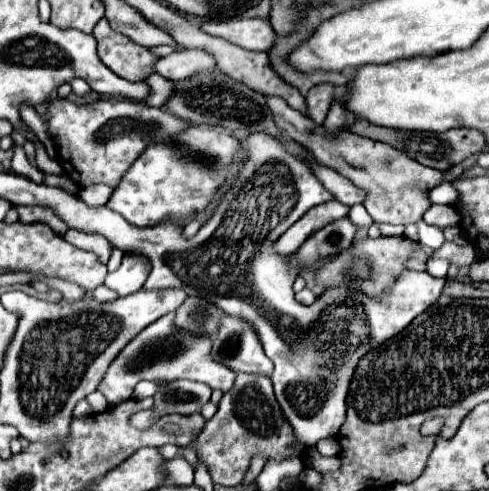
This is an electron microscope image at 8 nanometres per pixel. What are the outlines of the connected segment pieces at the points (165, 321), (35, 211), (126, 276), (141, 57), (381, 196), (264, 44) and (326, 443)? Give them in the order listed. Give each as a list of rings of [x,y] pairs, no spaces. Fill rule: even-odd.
[[[173,313],[161,317],[155,323],[151,323],[149,327],[145,327],[121,351],[121,355],[117,355],[117,359],[109,365],[109,371],[99,387],[99,391],[105,395],[109,405],[131,399],[133,389],[141,379],[149,379],[149,381],[191,379],[191,381],[207,383],[211,389],[219,389],[223,393],[227,393],[233,387],[237,373],[233,373],[227,367],[221,367],[221,363],[213,363],[213,359],[209,359],[211,339],[209,337],[193,337],[189,333],[179,333],[173,327],[171,319],[173,319]]]
[[[17,207],[21,223],[47,223],[57,235],[65,235],[65,223],[49,207]]]
[[[125,253],[121,267],[115,273],[107,275],[105,285],[117,291],[119,297],[125,297],[139,291],[145,279],[149,277],[149,273],[151,273],[151,261],[145,255]]]
[[[105,17],[95,25],[93,37],[97,39],[99,59],[113,73],[123,73],[123,79],[127,81],[141,81],[151,75],[151,67],[157,57],[147,47],[141,47],[125,35],[113,31]]]
[[[267,95],[265,99],[267,99],[267,107],[273,113],[273,121],[281,131],[285,131],[299,145],[307,147],[313,153],[315,161],[331,169],[337,169],[343,177],[349,177],[357,187],[363,187],[367,191],[363,205],[373,221],[407,225],[419,221],[421,215],[429,209],[429,191],[445,179],[441,171],[417,163],[407,153],[387,143],[373,141],[369,137],[361,137],[351,131],[343,131],[335,139],[327,139],[325,129],[321,125],[315,125],[311,119],[289,107],[281,97]]]
[[[201,19],[199,27],[215,37],[221,37],[233,45],[253,51],[267,51],[275,41],[275,31],[265,19],[229,19],[209,21]]]
[[[325,438],[316,444],[316,449],[322,456],[336,456],[339,451],[339,442],[335,438]]]

